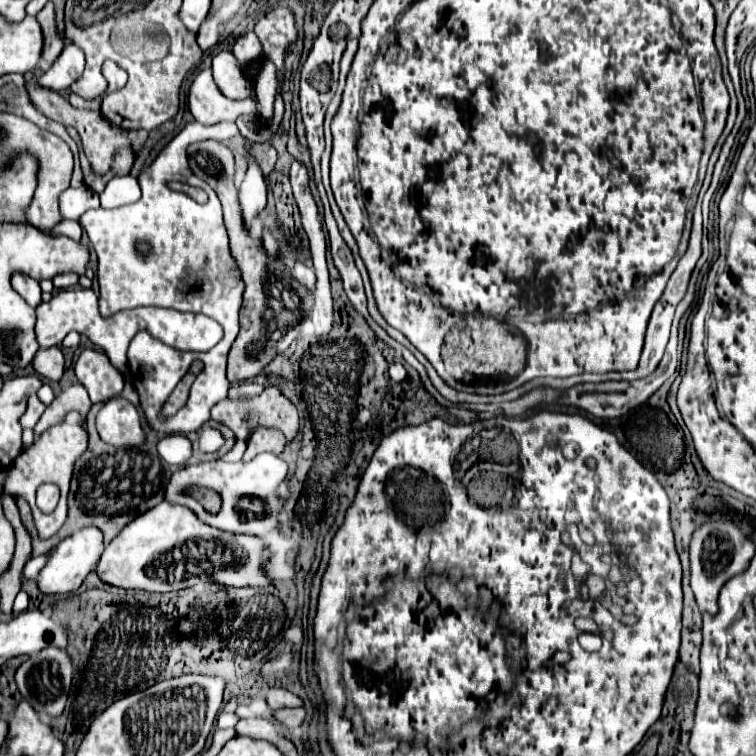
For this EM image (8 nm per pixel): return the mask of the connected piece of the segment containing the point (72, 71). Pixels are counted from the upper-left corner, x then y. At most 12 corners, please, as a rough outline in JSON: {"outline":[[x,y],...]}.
{"outline":[[75,44],[39,78],[51,90],[67,90],[83,72],[85,56]]}

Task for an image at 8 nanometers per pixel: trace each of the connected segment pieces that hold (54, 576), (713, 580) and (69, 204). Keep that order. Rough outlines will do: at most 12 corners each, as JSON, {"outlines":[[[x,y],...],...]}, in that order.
{"outlines":[[[83,528],[51,550],[39,592],[75,592],[101,556],[101,532]],[[731,520],[695,528],[691,588],[717,612],[725,580],[743,572],[755,544]],[[87,186],[69,188],[59,200],[63,218],[77,220],[99,208],[99,194]]]}

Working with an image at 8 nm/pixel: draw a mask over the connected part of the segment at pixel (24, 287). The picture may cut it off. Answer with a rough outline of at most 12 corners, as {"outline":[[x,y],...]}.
{"outline":[[25,274],[13,276],[13,288],[29,306],[41,304],[41,286]]}

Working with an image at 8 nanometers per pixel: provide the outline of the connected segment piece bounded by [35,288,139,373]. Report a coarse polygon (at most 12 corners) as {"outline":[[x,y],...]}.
{"outline":[[91,288],[57,292],[37,308],[37,342],[85,334],[125,373],[133,310],[103,318]]}

